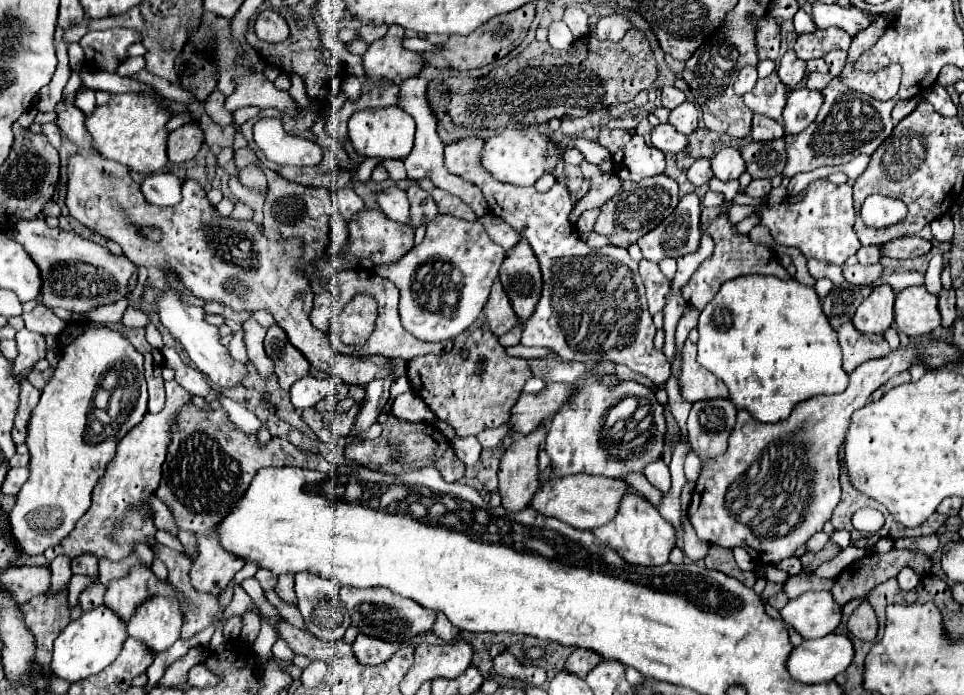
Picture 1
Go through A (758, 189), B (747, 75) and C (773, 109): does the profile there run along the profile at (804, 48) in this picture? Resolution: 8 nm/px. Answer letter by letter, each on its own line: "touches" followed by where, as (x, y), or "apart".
A: apart
B: apart
C: apart

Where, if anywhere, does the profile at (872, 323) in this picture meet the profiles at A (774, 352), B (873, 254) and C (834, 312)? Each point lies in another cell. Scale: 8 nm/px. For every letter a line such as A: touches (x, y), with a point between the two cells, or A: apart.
A: apart
B: apart
C: touches (860, 303)

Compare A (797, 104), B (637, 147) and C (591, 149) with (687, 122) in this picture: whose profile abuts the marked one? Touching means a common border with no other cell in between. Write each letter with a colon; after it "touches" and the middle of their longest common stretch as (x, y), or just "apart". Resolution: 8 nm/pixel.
A: apart
B: apart
C: apart

